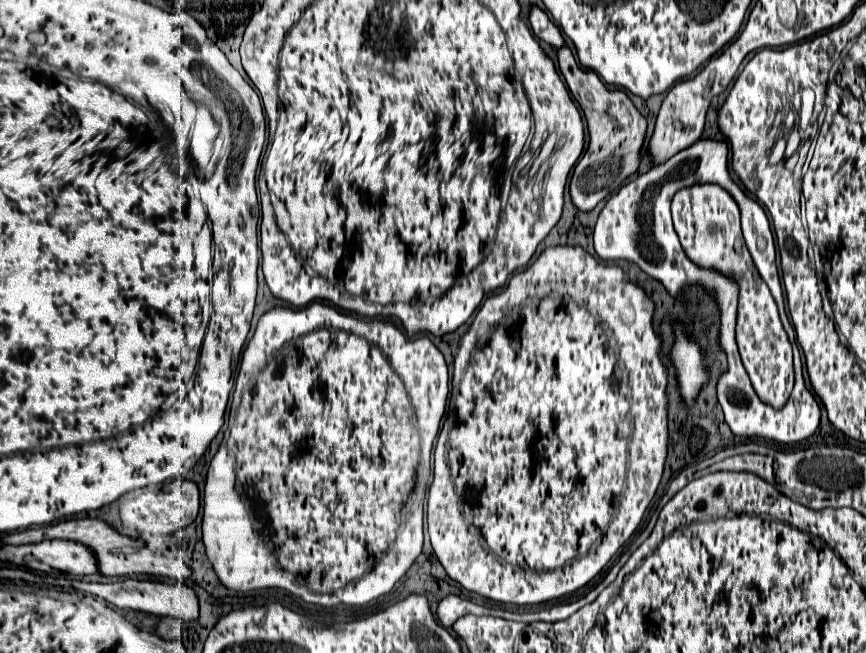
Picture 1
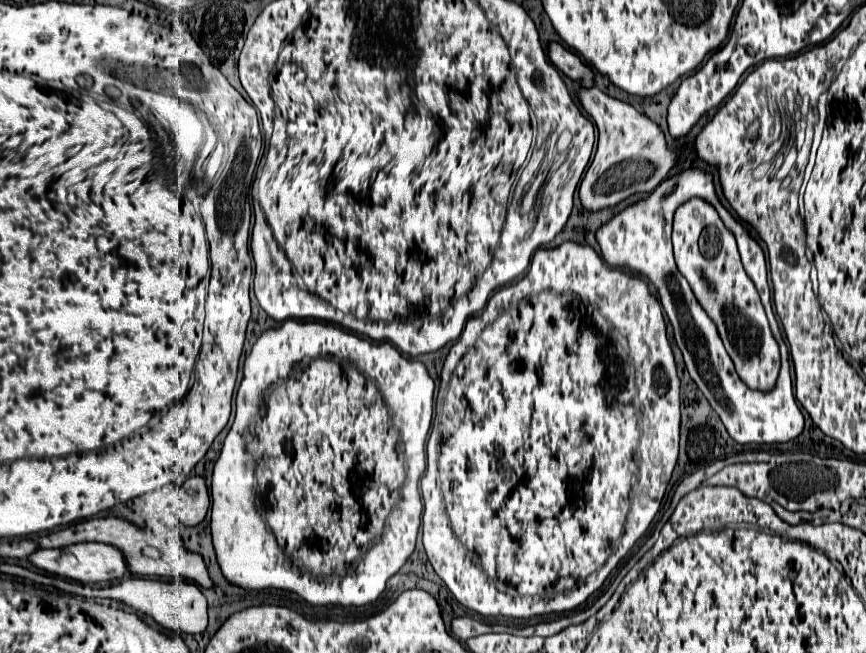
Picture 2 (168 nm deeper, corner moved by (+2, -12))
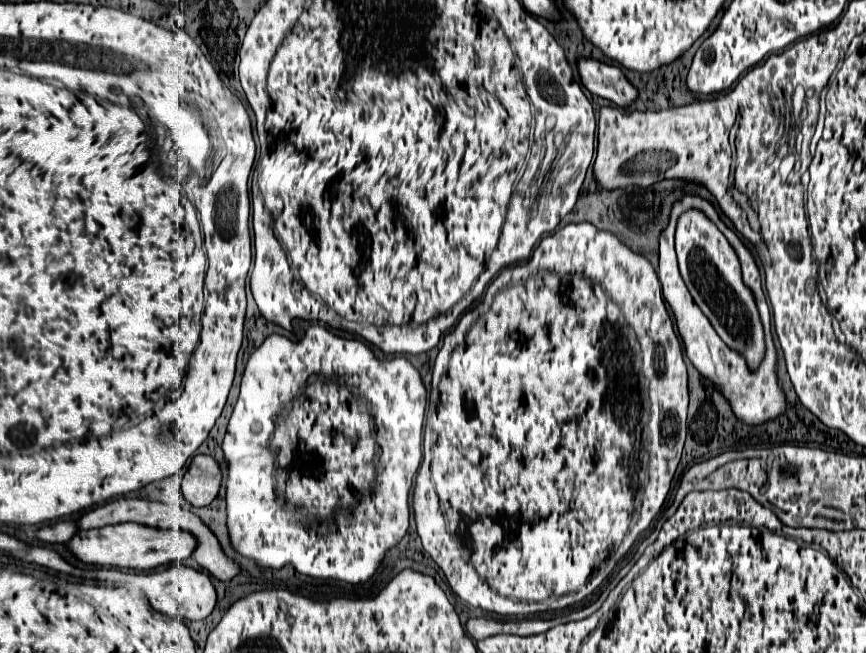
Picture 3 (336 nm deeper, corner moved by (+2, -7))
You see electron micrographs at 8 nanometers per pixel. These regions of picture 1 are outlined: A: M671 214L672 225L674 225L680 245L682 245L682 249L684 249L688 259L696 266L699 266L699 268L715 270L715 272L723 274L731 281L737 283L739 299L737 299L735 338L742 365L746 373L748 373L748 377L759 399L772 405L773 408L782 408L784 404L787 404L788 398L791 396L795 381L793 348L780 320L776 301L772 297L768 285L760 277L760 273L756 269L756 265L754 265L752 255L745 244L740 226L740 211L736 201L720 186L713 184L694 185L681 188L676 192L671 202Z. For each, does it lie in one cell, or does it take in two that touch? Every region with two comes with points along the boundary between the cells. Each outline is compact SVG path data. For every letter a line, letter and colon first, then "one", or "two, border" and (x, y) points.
A: one

